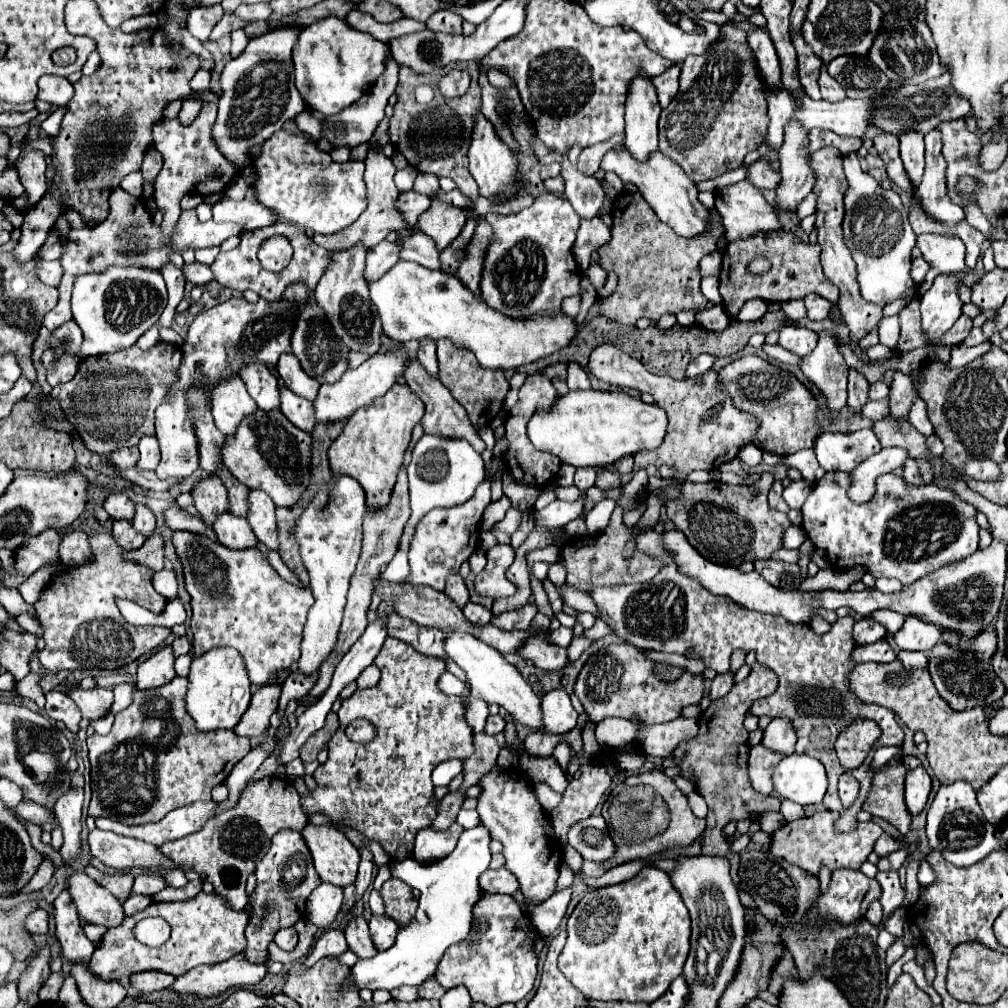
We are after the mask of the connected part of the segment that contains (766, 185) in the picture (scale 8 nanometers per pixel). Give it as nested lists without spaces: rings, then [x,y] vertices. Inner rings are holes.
[[[764,156],[748,166],[748,180],[760,190],[776,190],[780,184],[780,172],[772,172],[772,164]]]

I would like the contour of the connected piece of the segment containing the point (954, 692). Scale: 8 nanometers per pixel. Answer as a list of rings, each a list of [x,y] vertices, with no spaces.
[[[938,642],[932,650],[928,650],[928,670],[936,690],[954,710],[992,704],[994,700],[1002,698],[1006,692],[1002,680],[996,676],[996,672],[988,662],[980,660],[974,652],[952,648],[950,644],[944,644],[944,642]]]

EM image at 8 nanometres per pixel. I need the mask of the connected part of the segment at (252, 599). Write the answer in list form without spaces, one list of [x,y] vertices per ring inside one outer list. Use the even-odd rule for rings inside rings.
[[[172,532],[172,544],[182,562],[192,606],[194,654],[218,646],[236,648],[248,668],[252,684],[264,686],[276,670],[288,670],[300,658],[306,614],[314,604],[310,588],[296,588],[282,580],[258,548],[228,550],[196,532]]]

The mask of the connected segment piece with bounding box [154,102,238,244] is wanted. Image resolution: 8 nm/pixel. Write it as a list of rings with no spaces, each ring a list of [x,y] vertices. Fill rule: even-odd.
[[[204,102],[200,116],[194,120],[192,126],[184,128],[178,118],[174,120],[162,120],[154,126],[154,148],[162,152],[164,166],[154,182],[154,200],[156,206],[164,212],[162,228],[164,228],[164,244],[172,240],[172,228],[176,226],[176,220],[180,218],[180,200],[186,194],[212,194],[222,192],[238,172],[214,146],[212,140],[212,126],[216,122],[216,104]]]

